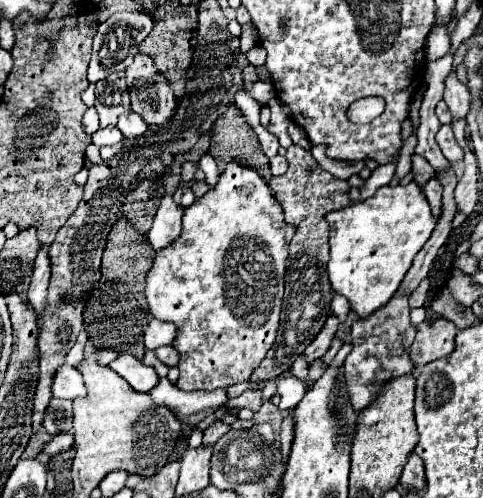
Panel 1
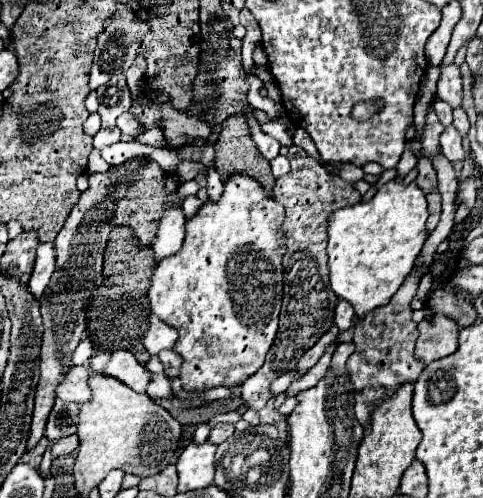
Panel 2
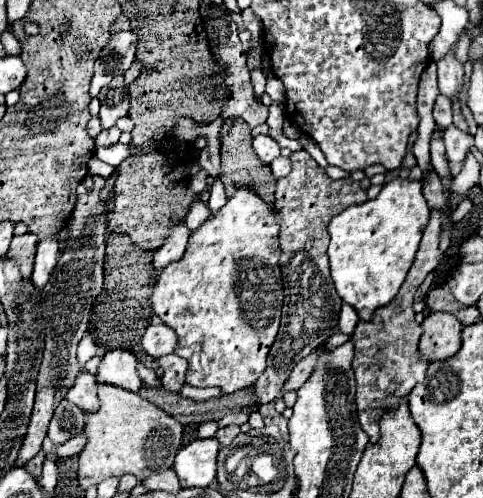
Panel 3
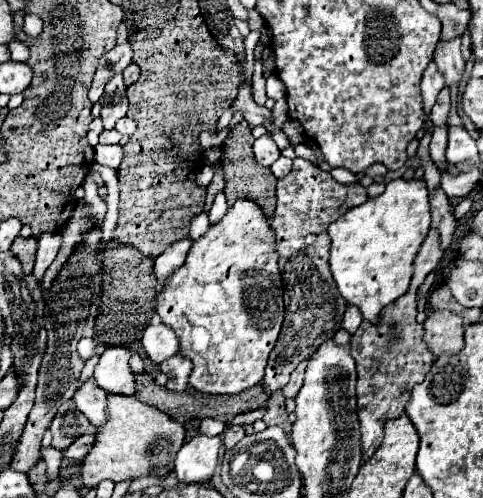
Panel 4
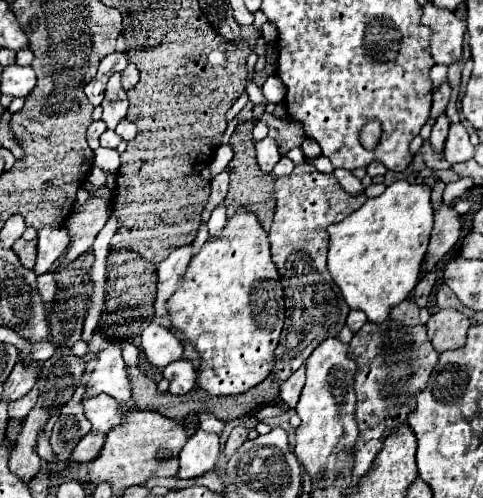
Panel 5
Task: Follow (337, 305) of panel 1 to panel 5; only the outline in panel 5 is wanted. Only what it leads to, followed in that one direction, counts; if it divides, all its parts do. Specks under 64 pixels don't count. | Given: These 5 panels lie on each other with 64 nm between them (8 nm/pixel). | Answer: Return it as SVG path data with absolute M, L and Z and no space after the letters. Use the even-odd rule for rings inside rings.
M350 310L348 318L346 318L346 326L348 326L352 332L358 332L364 322L366 322L366 316L364 316L360 310Z

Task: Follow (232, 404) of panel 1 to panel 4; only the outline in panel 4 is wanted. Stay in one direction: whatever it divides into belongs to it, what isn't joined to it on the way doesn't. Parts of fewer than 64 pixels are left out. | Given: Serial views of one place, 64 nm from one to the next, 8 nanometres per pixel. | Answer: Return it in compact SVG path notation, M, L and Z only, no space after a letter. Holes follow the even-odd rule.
M294 158L294 166L288 176L276 184L276 212L272 228L276 230L276 250L280 254L278 266L284 282L284 322L274 350L266 366L262 388L272 396L288 382L290 372L326 340L330 340L342 328L342 314L346 300L340 296L328 266L330 236L326 232L332 220L338 220L344 210L360 206L368 200L366 188L360 182L340 184L330 172L324 172L316 164L304 158Z

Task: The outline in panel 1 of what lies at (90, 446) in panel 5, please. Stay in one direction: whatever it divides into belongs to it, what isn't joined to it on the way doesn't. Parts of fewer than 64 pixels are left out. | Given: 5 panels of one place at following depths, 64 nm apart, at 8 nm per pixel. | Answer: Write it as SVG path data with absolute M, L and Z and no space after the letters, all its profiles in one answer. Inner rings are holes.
M68 432L68 434L56 434L56 436L52 436L46 444L44 444L44 448L42 448L42 452L40 452L40 460L42 462L46 462L46 458L50 458L50 456L54 456L54 454L58 454L58 452L64 452L64 450L68 450L72 446L72 434Z

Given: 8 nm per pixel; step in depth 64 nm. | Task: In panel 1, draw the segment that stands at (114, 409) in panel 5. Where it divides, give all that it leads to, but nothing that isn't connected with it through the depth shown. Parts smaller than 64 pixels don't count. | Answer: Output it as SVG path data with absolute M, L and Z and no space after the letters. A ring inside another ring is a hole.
M68 364L58 368L54 374L54 380L52 380L52 396L66 398L66 400L86 396L86 388L84 388L80 372Z

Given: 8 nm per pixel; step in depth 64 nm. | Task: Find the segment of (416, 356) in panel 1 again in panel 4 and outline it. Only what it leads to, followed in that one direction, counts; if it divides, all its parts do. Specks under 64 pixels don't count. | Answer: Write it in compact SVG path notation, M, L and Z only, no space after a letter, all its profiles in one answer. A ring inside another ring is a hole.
M450 310L432 312L424 330L424 342L434 356L456 354L464 348L464 320Z

